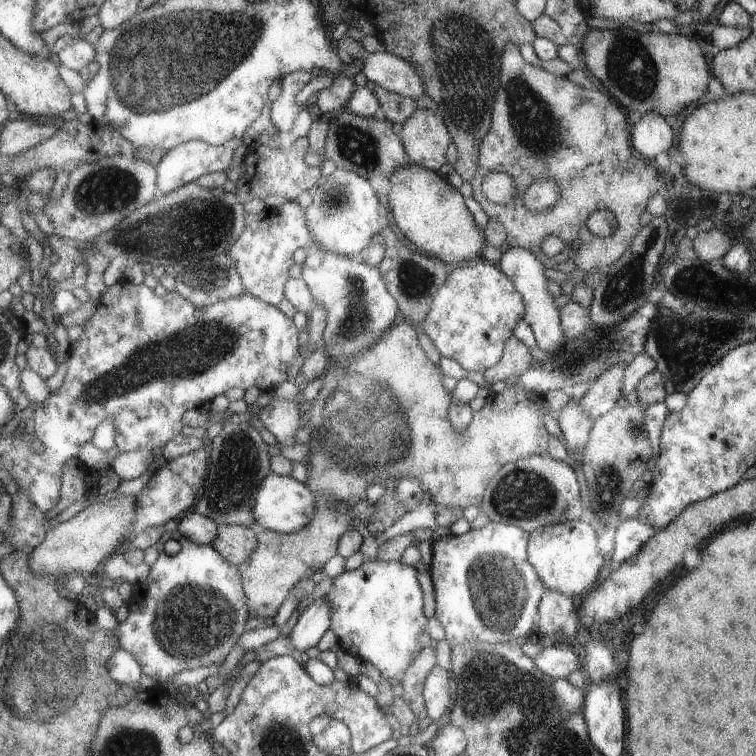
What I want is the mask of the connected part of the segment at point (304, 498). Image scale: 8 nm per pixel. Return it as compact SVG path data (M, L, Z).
M271 471L255 493L255 502L253 502L255 527L269 529L276 534L299 532L301 528L311 524L313 516L317 514L315 509L313 490L307 488L306 483Z

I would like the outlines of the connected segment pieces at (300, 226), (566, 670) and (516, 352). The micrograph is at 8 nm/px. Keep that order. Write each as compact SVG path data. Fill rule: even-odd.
M289 200L279 207L281 212L275 209L267 209L263 216L259 214L249 214L245 222L245 232L241 234L239 240L227 250L227 254L235 260L235 266L244 282L247 293L267 304L278 307L285 299L285 282L289 282L289 268L293 266L293 252L299 248L310 248L313 242L313 235L307 226L306 209L299 206L294 200Z
M543 643L543 648L532 663L535 668L551 678L566 679L571 672L581 666L581 655L575 655L566 645L560 643Z
M514 336L507 339L498 362L482 372L486 385L491 388L491 382L497 382L497 380L500 380L501 385L503 385L507 383L507 378L511 378L511 376L518 377L521 372L529 369L533 361L530 351Z

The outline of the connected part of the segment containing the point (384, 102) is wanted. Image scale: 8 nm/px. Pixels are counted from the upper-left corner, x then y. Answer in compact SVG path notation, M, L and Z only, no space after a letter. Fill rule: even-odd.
M376 86L375 92L385 118L391 122L403 125L418 111L415 98L394 93L383 86Z

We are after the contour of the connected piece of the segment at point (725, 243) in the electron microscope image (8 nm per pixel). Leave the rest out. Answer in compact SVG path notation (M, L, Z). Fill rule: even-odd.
M709 229L705 232L699 232L692 239L692 249L695 256L703 262L715 262L732 247L734 241L721 229Z

